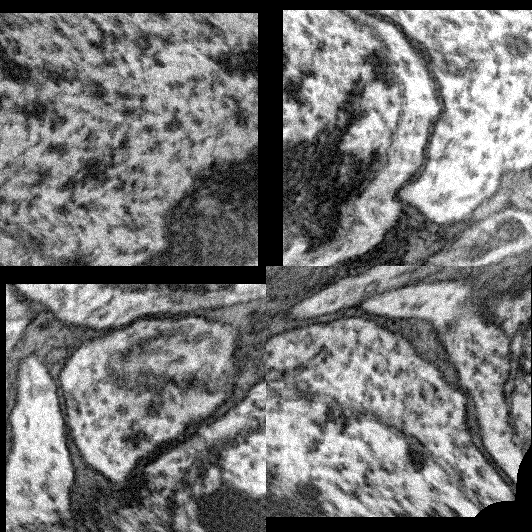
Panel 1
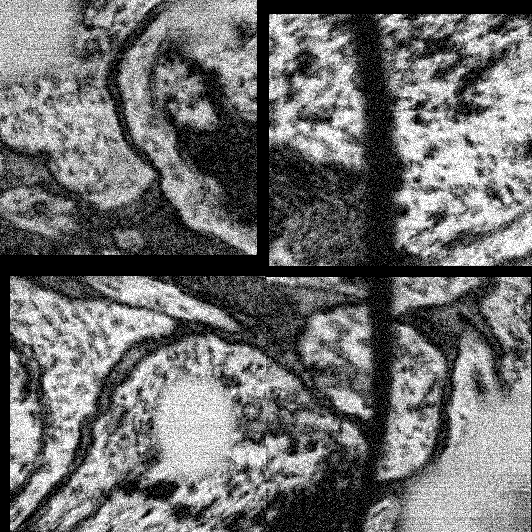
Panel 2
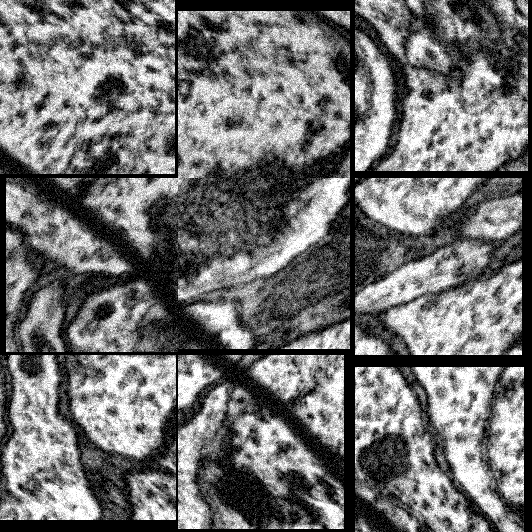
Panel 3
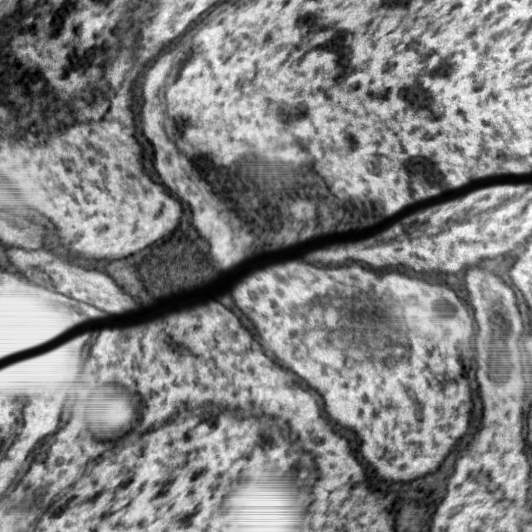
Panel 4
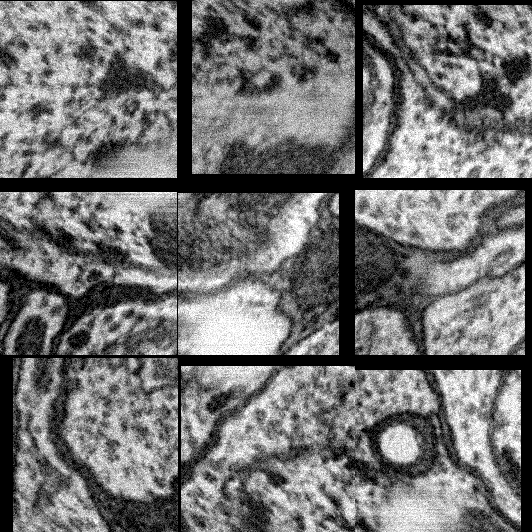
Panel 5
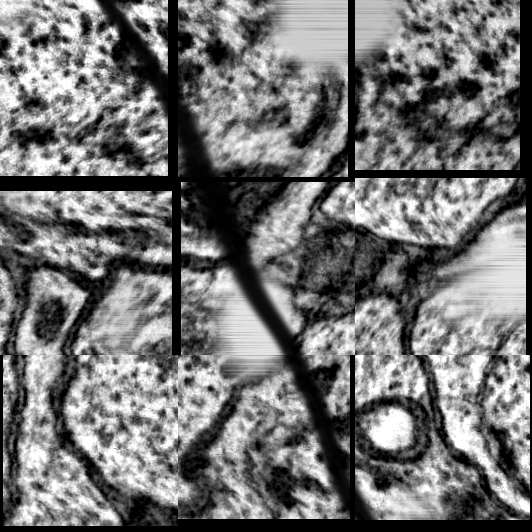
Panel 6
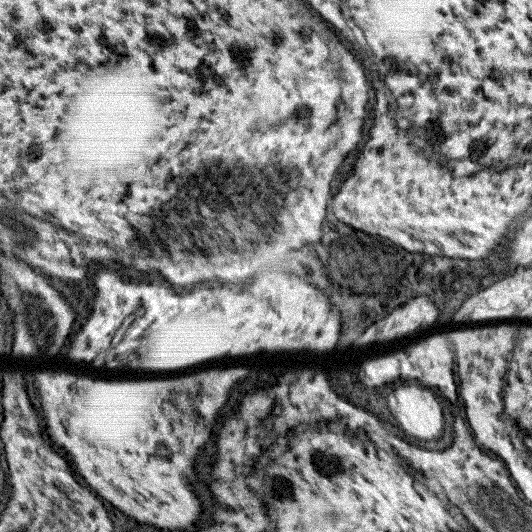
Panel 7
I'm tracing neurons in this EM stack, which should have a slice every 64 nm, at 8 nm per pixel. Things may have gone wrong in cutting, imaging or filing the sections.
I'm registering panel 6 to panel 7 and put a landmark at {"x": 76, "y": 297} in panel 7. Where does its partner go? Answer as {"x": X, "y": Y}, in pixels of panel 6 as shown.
{"x": 89, "y": 279}

